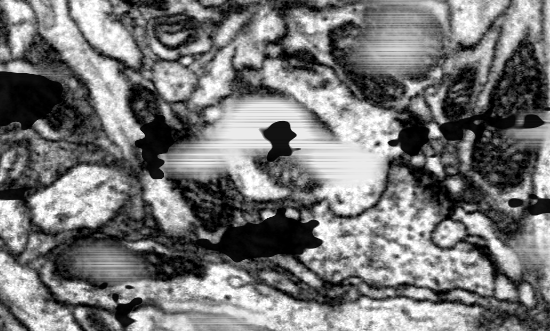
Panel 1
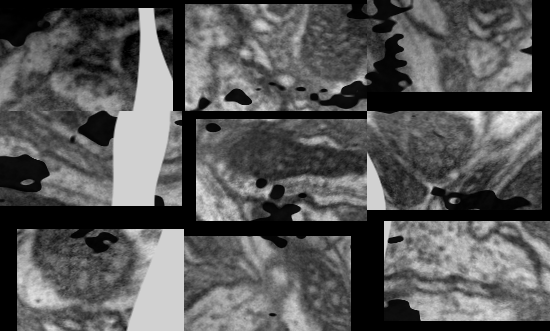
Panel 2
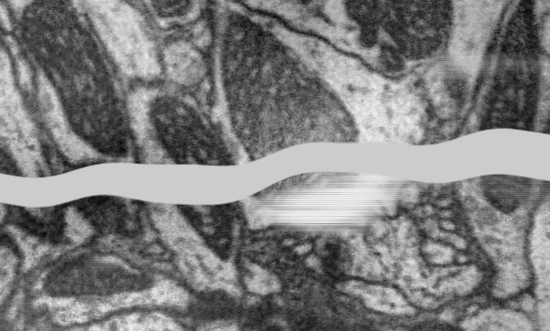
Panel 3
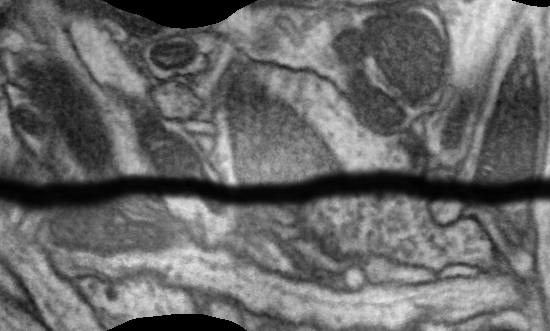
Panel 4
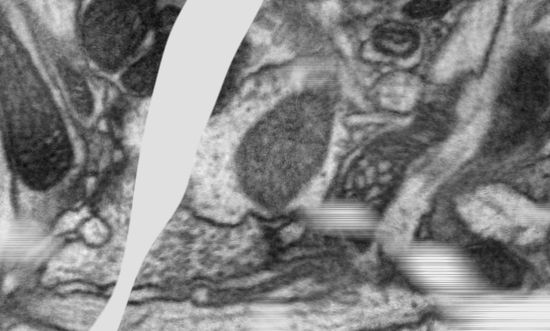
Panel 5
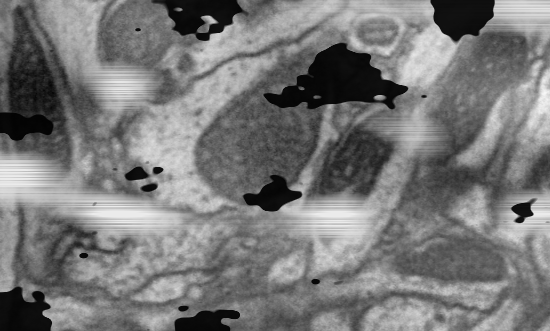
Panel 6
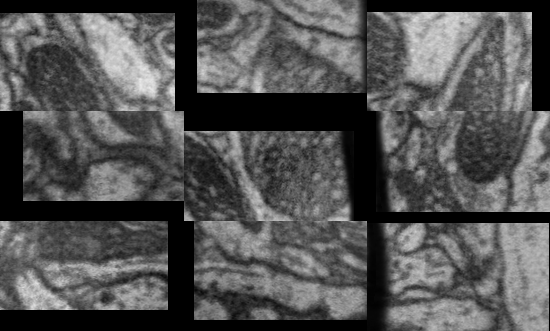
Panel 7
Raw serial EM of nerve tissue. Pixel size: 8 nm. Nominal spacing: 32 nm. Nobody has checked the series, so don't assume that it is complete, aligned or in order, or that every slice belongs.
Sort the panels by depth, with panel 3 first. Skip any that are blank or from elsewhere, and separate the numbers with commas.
3, 6, 7, 4, 5, 1, 2

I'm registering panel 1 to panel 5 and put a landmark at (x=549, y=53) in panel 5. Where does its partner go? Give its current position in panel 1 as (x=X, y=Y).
(x=26, y=42)

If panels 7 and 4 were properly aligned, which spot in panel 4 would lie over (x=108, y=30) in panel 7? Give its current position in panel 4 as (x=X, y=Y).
(x=99, y=43)

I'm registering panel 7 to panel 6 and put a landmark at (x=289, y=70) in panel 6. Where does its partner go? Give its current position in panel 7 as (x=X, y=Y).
(x=304, y=53)

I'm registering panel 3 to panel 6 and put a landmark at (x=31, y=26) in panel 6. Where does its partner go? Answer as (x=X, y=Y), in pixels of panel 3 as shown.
(x=518, y=0)

